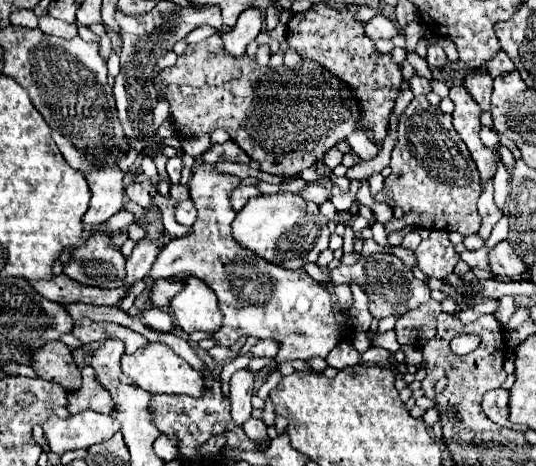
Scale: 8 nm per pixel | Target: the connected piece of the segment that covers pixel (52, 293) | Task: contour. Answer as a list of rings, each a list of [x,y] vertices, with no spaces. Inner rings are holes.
[[[53,275],[51,279],[39,279],[29,281],[31,287],[45,299],[57,301],[57,303],[89,303],[89,305],[117,305],[127,291],[125,289],[101,289],[101,287],[89,287],[81,285],[67,275]]]

